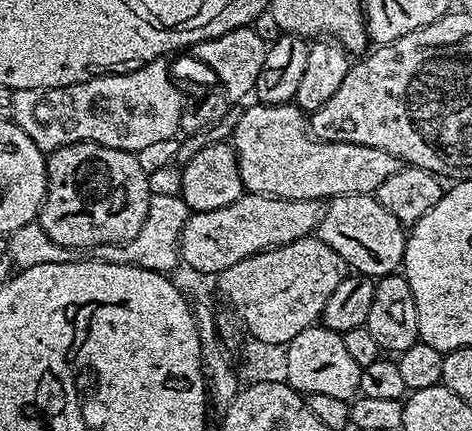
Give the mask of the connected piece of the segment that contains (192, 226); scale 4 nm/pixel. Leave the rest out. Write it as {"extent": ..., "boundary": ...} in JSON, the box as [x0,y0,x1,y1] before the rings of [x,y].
{"extent":[180,193,320,276],"boundary":[[[245,193],[226,208],[214,212],[189,213],[180,237],[180,261],[213,276],[263,250],[285,246],[299,238],[307,238],[320,223],[319,201],[271,198],[269,194]]]}

